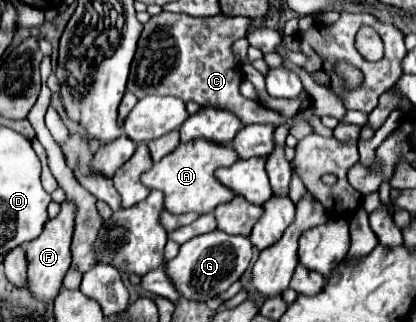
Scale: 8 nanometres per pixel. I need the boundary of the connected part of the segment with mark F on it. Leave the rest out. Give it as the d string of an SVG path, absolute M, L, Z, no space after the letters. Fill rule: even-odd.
M64 200L60 204L60 212L56 218L48 220L42 234L34 240L30 240L26 248L26 258L28 258L28 290L34 294L38 300L52 300L58 294L58 288L62 286L62 278L70 268L70 242L72 242L72 230L74 230L74 202Z

